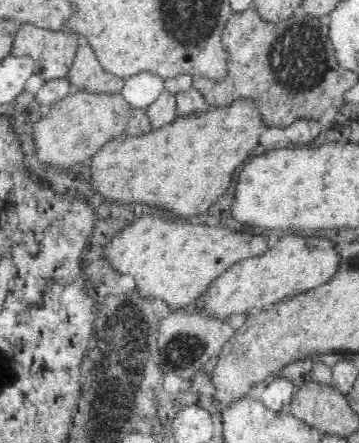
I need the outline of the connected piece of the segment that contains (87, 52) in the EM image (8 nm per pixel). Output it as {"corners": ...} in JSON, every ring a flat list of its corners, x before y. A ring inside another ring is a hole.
{"corners":[[79,46,68,69,70,80,78,89,95,89,96,91,122,91,125,78,104,68,98,60,92,46]]}

